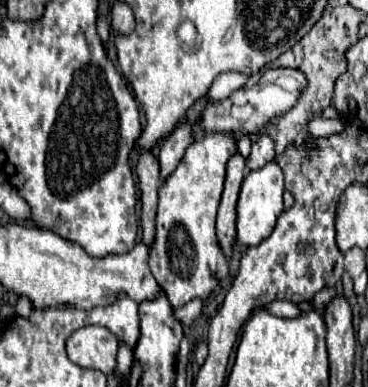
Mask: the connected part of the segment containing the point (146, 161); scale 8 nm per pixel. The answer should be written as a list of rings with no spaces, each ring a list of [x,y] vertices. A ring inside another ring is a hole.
[[[151,151],[141,153],[135,171],[137,171],[137,177],[139,177],[139,189],[141,189],[141,231],[143,231],[143,243],[151,245],[153,235],[155,235],[157,189],[161,185],[159,161],[157,161],[155,153],[151,153]]]

